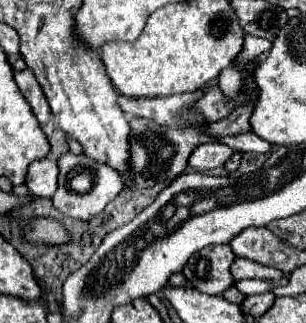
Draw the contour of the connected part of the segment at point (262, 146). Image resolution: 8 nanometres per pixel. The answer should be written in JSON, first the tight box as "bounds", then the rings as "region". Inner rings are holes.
{"bounds":[215,133,273,153],"region":[[[255,133],[235,135],[235,139],[229,139],[229,137],[215,137],[215,139],[217,139],[217,143],[223,143],[241,153],[267,153],[273,149],[267,141],[261,141],[261,137],[257,137]]]}

